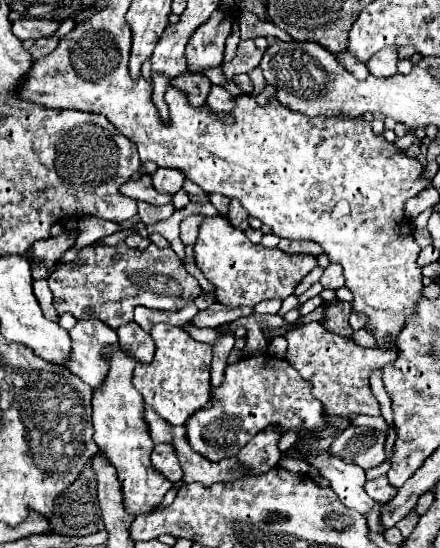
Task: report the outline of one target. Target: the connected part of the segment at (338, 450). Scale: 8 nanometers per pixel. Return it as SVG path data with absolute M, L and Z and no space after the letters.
M348 426L334 438L328 452L336 454L338 458L344 458L344 462L352 462L364 470L370 470L382 464L382 460L386 458L384 442L384 432L378 432L368 426Z

